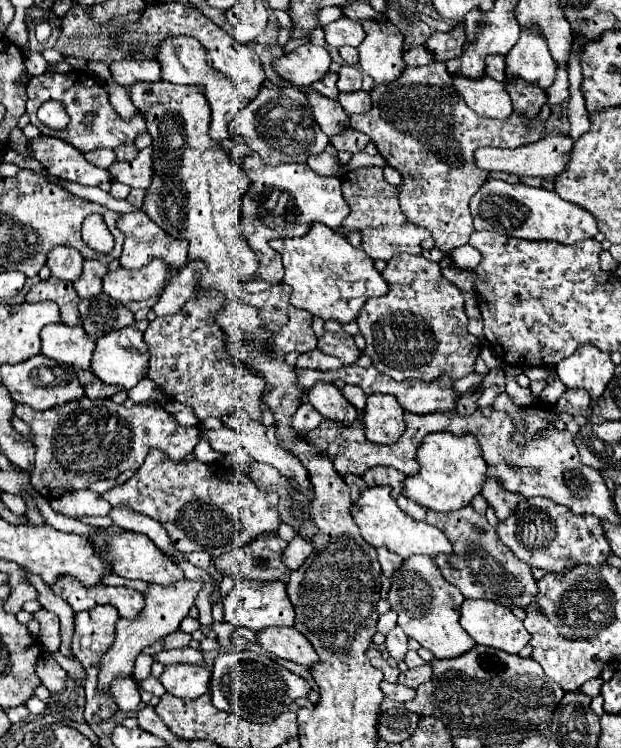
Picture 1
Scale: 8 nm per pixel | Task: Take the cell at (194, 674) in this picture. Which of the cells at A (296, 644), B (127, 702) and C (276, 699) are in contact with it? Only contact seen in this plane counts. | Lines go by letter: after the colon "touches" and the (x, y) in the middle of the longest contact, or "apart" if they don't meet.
A: apart
B: apart
C: touches (210, 679)

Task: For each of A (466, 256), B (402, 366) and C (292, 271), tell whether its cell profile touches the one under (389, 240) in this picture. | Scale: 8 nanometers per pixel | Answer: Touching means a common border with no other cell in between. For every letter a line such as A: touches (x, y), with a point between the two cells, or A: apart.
A: apart
B: touches (404, 252)
C: touches (367, 254)

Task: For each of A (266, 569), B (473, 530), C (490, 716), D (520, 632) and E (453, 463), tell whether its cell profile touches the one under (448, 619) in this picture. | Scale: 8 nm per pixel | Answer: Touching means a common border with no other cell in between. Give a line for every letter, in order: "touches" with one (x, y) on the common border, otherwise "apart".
A: apart
B: touches (446, 579)
C: touches (456, 655)
D: touches (463, 627)
E: apart

